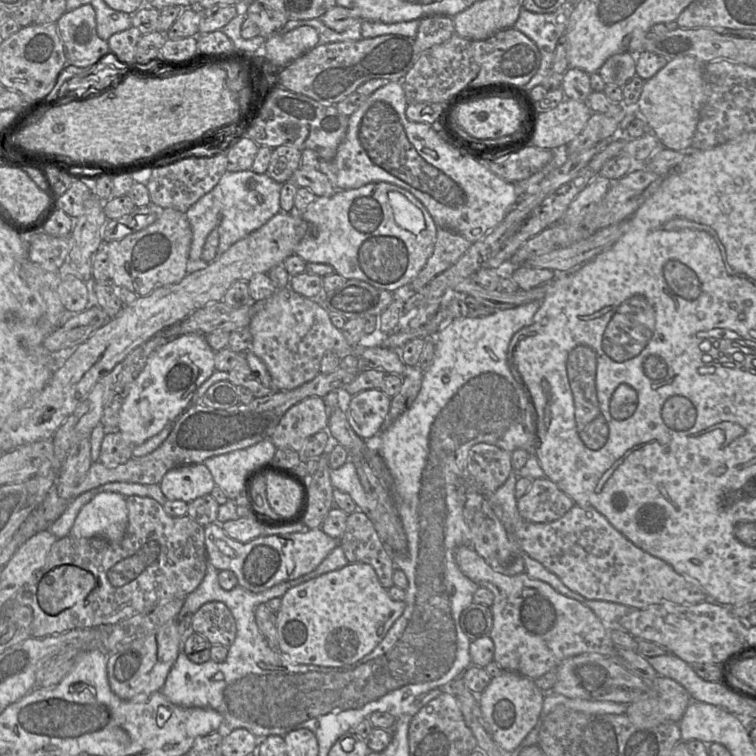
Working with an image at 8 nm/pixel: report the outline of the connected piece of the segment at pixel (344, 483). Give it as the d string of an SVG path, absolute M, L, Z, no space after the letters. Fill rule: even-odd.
M347 461L341 467L331 470L331 484L335 489L346 492L358 506L358 510L369 512L369 498L360 483L356 467L351 461Z

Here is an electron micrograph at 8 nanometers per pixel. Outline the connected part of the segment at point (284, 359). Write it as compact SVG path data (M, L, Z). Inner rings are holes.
M290 287L277 289L264 300L248 328L253 336L251 350L263 361L278 390L293 390L314 379L320 373L320 362L326 352L335 352L341 359L354 355L360 359L361 368L386 374L403 377L406 370L398 350L350 345L342 331L332 324L329 311L319 299L304 297Z

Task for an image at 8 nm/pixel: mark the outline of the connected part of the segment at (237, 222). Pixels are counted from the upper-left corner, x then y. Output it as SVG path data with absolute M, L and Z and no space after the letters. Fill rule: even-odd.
M251 169L226 171L216 186L185 212L192 229L189 251L190 270L198 270L210 263L201 260L201 253L205 240L213 229L218 229L219 233L219 244L215 256L219 258L232 244L260 228L280 212L281 187L282 184L266 173L256 173Z

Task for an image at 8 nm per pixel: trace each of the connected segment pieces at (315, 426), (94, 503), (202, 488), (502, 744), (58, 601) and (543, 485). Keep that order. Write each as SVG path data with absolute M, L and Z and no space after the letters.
M312 396L289 408L275 428L271 440L276 448L299 451L304 442L317 432L327 430L329 415L323 398Z
M116 492L97 494L82 507L69 535L120 542L128 524L126 498Z
M204 463L178 466L169 470L159 483L168 500L190 503L209 495L215 486L213 476Z
M512 672L492 678L487 688L478 696L482 715L488 723L496 744L504 753L514 751L538 722L545 692L532 679Z
M62 565L49 571L39 582L37 601L49 615L57 615L86 598L95 588L96 579L90 572L73 565Z
M546 477L532 480L528 492L517 500L522 518L533 523L553 522L574 505L574 501Z

